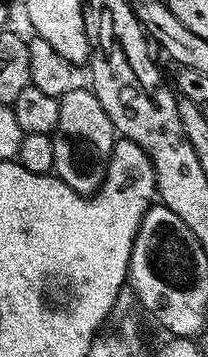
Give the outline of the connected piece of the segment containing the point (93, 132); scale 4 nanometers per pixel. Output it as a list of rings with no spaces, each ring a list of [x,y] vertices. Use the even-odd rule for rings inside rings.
[[[76,87],[69,91],[60,101],[61,119],[53,140],[53,173],[73,191],[82,197],[90,197],[98,193],[103,186],[104,174],[100,172],[111,160],[115,150],[117,134],[109,115],[105,115],[105,107],[101,107],[101,99],[90,88]]]

